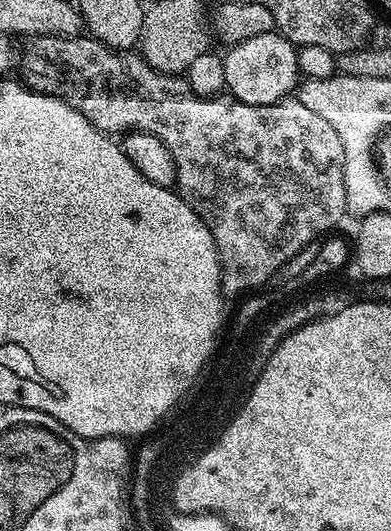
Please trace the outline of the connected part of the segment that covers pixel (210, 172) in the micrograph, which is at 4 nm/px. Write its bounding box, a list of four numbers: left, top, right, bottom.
[21,34,347,288]

